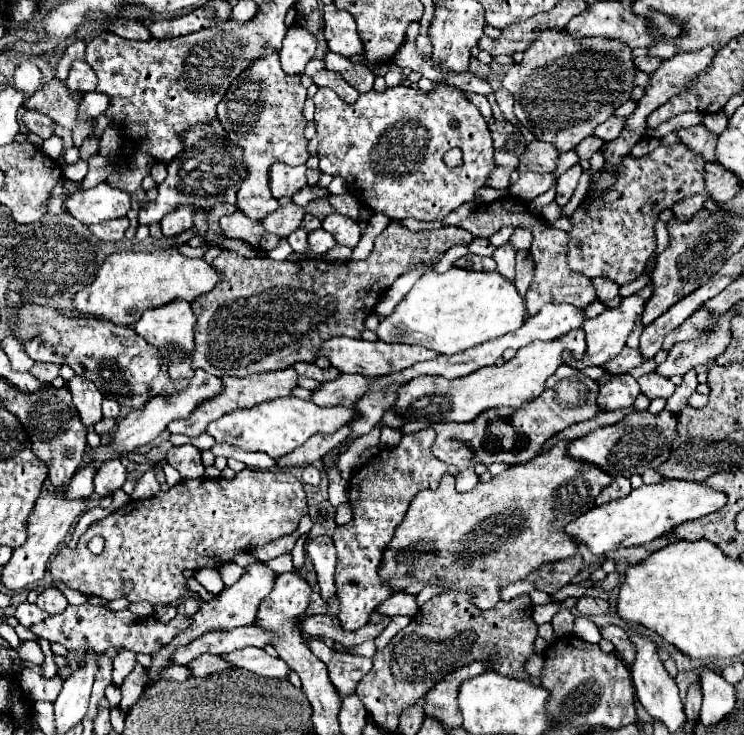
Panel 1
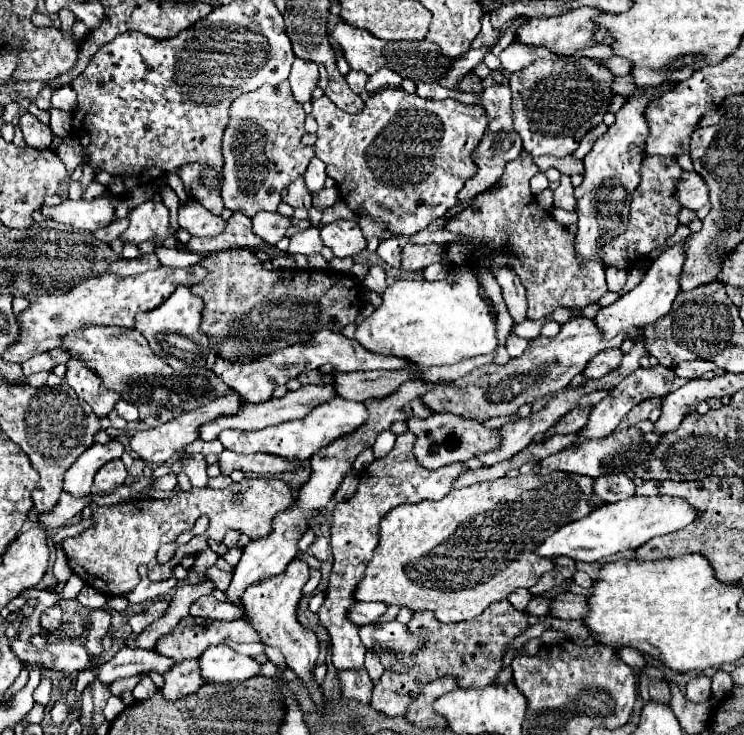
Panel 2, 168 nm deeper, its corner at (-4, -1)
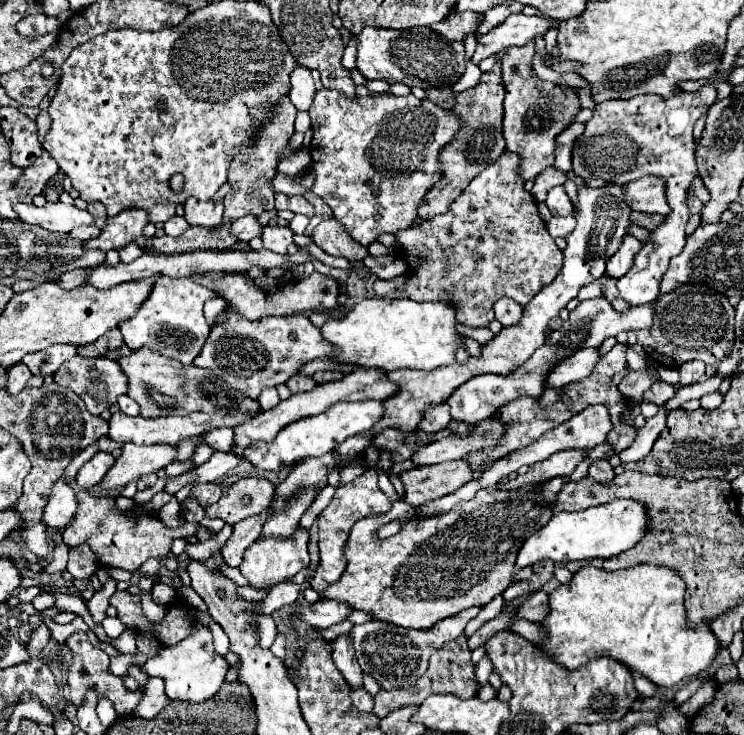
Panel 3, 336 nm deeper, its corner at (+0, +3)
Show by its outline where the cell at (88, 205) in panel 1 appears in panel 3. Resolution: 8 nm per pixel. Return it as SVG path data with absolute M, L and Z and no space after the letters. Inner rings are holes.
M61 201L45 203L43 207L15 203L15 213L25 223L41 225L49 231L59 231L59 233L69 233L71 229L75 229L79 225L91 225L95 221L95 217L87 209L79 209L75 205L65 205Z

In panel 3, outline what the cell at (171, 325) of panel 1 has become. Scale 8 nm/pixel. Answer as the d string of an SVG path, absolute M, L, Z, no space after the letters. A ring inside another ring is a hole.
M161 277L155 283L149 299L137 311L137 315L119 323L127 347L129 349L149 347L153 351L159 351L163 357L177 359L183 365L191 365L211 333L211 325L203 315L203 305L211 297L217 297L217 293L211 291L209 287L199 285L191 277L185 279Z

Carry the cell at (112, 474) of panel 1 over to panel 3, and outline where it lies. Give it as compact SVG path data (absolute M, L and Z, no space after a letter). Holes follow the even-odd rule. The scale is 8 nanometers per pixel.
M99 451L93 459L89 459L77 473L77 485L83 487L83 489L91 489L95 487L105 475L107 471L111 469L111 465L115 463L115 457L111 453L105 453L105 451Z

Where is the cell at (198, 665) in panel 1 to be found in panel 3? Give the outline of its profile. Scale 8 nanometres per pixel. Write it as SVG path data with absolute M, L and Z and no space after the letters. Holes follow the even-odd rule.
M151 677L149 683L145 685L143 697L139 701L139 707L135 707L133 715L145 717L145 719L153 719L171 699L165 693L165 683L159 677Z

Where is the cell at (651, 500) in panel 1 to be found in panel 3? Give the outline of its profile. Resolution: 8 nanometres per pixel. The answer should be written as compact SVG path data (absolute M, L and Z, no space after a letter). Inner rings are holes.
M617 499L577 513L561 511L547 523L547 527L539 529L523 543L517 555L517 567L535 565L537 561L543 559L551 559L555 563L593 559L593 557L609 559L613 555L619 555L621 551L635 547L647 535L647 531L649 531L647 507L643 501L635 501L635 499Z

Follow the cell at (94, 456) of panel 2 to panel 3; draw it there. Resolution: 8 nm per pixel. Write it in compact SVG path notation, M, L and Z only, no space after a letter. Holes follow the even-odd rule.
M61 475L51 487L49 503L43 513L43 523L51 529L65 529L67 523L71 523L73 515L77 513L77 507L79 507L79 501L77 501L75 491L69 479Z

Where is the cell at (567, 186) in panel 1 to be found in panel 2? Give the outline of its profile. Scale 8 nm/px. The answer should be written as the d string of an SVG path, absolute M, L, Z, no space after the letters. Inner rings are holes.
M561 175L559 187L553 191L553 207L565 209L565 211L575 211L575 197L573 197L573 187L571 187L571 177Z

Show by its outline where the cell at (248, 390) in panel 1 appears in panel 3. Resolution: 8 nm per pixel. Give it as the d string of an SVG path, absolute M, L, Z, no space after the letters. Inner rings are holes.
M125 443L121 457L115 461L107 477L103 477L103 483L99 487L103 489L117 489L125 487L131 479L137 479L145 473L159 471L165 465L169 465L177 457L175 445L135 445L135 443Z

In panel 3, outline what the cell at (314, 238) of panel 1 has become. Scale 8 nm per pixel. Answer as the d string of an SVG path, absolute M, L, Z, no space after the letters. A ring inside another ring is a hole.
M267 225L261 235L265 249L281 253L281 255L287 253L289 245L293 245L293 237L295 233L289 227L271 227L271 225Z

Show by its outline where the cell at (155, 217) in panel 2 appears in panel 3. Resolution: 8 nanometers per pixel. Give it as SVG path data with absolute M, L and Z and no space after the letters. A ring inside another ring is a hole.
M137 207L125 209L117 217L109 217L101 235L97 239L85 241L83 247L101 249L101 251L109 251L109 249L119 251L125 245L129 245L133 239L143 235L145 225L149 225L149 213L145 209L137 209Z

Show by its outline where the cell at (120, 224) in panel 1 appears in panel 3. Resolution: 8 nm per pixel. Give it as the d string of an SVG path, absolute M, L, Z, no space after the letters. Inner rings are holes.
M83 225L83 227L77 227L75 231L71 231L71 235L73 235L75 239L81 239L81 241L95 239L99 233L101 233L101 229L95 227L95 225Z

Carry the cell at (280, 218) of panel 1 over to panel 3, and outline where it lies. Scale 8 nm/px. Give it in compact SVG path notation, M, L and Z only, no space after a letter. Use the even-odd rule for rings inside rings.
M245 215L241 219L235 219L231 225L231 231L237 235L237 239L241 241L249 241L253 237L261 237L263 233L263 223L259 223L259 219L255 215Z

